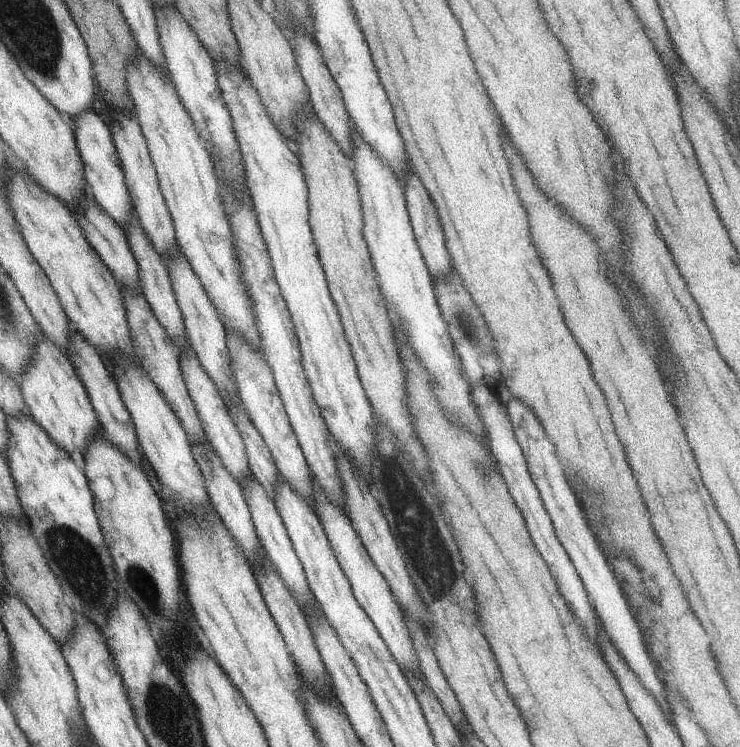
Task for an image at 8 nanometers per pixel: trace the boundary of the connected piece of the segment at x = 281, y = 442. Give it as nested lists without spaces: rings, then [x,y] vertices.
[[[232,331],[227,332],[225,340],[227,341],[227,354],[231,372],[233,373],[235,384],[237,385],[237,394],[244,405],[249,420],[254,424],[254,427],[258,430],[266,447],[269,449],[278,476],[293,490],[296,490],[296,492],[298,492],[298,494],[300,494],[315,510],[315,505],[311,500],[314,480],[312,480],[305,457],[292,431],[279,396],[279,391],[276,389],[270,366],[266,363],[260,351],[244,343],[243,340]]]

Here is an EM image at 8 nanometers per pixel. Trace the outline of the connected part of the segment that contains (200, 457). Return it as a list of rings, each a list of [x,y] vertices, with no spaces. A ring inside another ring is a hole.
[[[202,441],[198,448],[192,446],[192,449],[196,450],[196,452],[194,452],[195,462],[205,481],[209,502],[213,510],[221,519],[221,522],[226,526],[233,540],[238,542],[240,549],[249,559],[252,568],[254,568],[260,561],[266,559],[266,556],[264,556],[264,552],[259,544],[259,539],[257,538],[253,526],[253,519],[251,518],[240,482],[234,479],[233,475],[224,467],[221,459],[217,456],[217,453],[213,450],[213,447],[208,441]]]

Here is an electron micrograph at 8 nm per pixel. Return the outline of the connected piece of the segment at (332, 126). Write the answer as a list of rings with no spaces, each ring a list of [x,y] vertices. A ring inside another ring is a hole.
[[[294,31],[292,34],[286,32],[286,34],[294,50],[298,71],[305,83],[313,114],[319,122],[322,122],[323,128],[326,128],[326,131],[332,136],[332,140],[338,144],[338,148],[342,150],[342,154],[352,160],[352,150],[354,150],[354,146],[352,146],[351,121],[340,90],[325,66],[322,53],[315,44],[312,35],[308,35],[302,31]]]

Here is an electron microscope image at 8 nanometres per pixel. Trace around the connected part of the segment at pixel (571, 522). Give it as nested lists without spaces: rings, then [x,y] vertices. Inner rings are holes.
[[[510,397],[506,398],[506,406],[516,441],[523,451],[530,477],[538,490],[544,509],[550,516],[558,541],[562,544],[578,577],[582,580],[600,626],[607,633],[617,652],[620,652],[629,669],[634,672],[635,676],[638,676],[639,682],[646,688],[646,692],[650,692],[652,698],[658,702],[660,712],[664,712],[668,722],[674,726],[670,704],[664,694],[664,682],[657,676],[656,666],[644,642],[644,632],[641,631],[638,620],[631,614],[624,590],[614,574],[614,570],[610,568],[610,562],[608,562],[606,554],[602,552],[594,531],[586,520],[578,496],[565,477],[561,463],[556,457],[555,445],[550,441],[541,421],[527,403]]]

